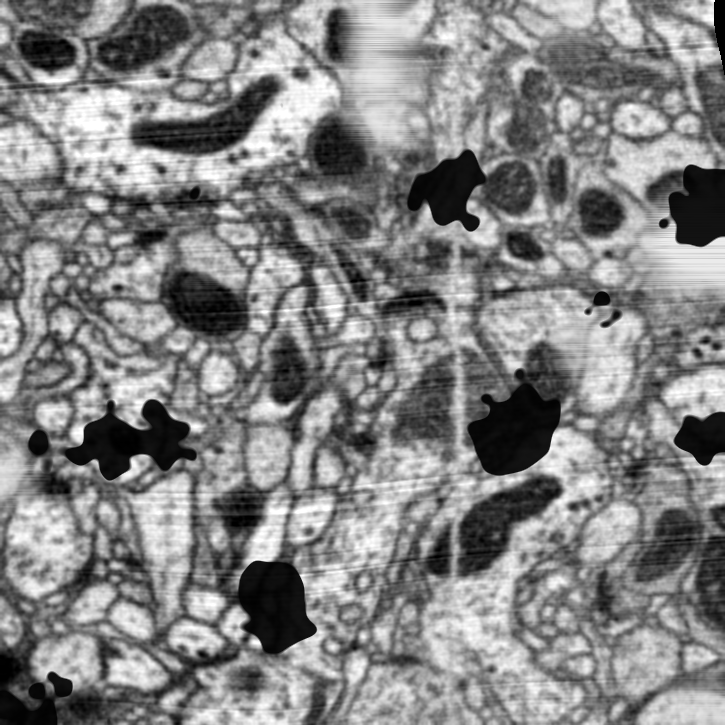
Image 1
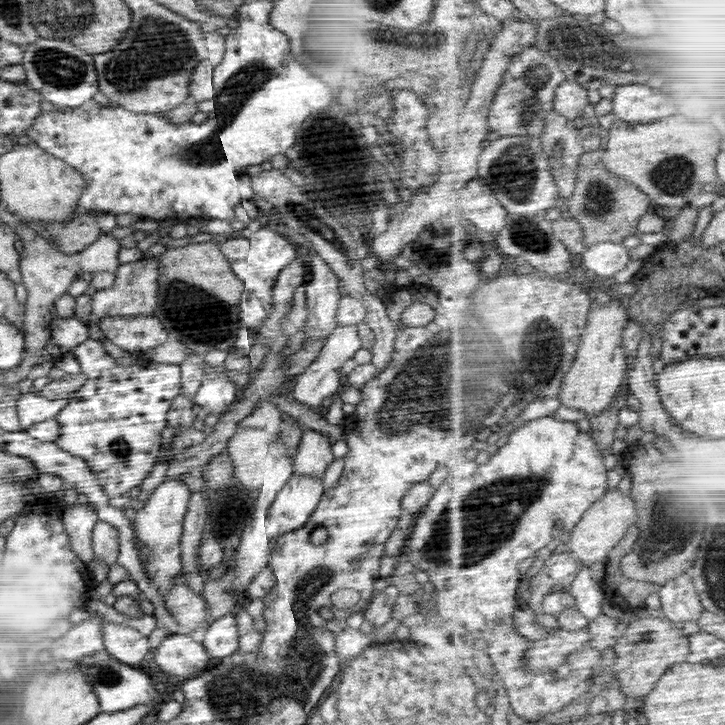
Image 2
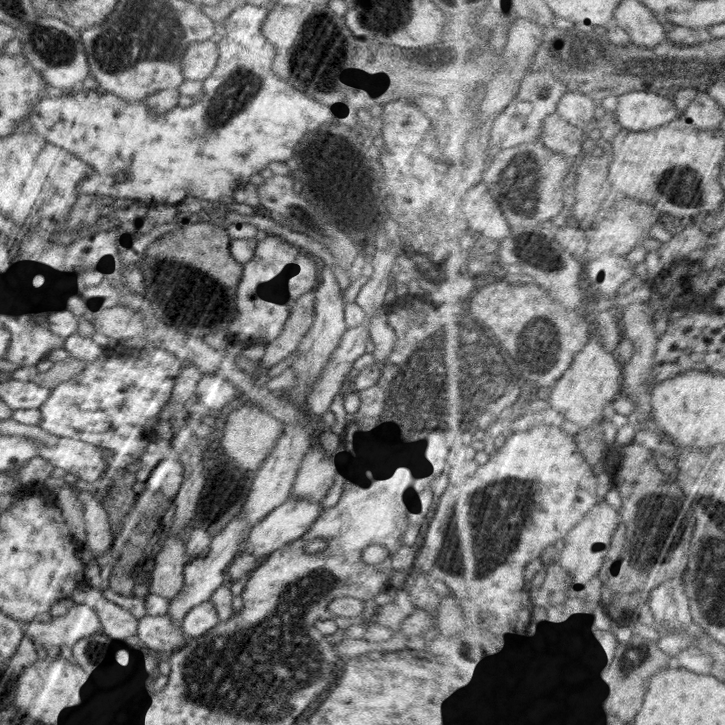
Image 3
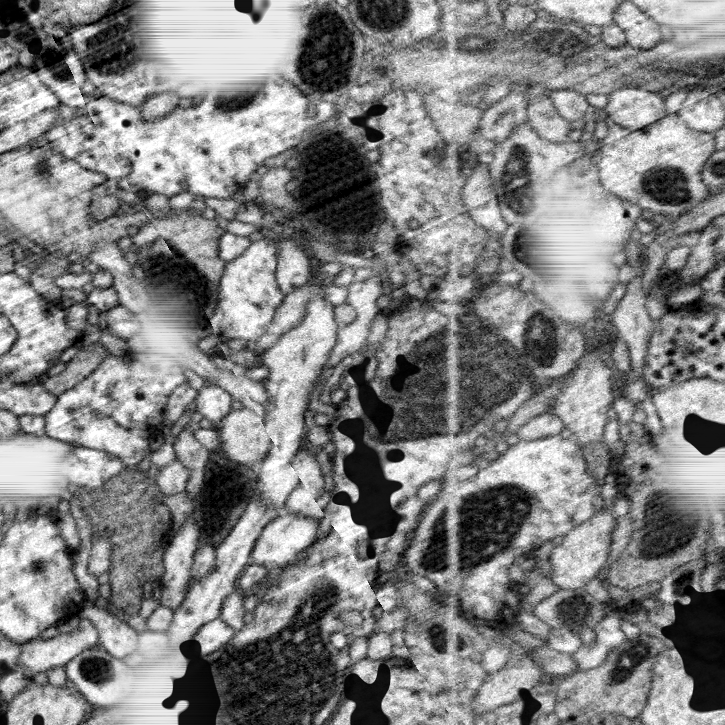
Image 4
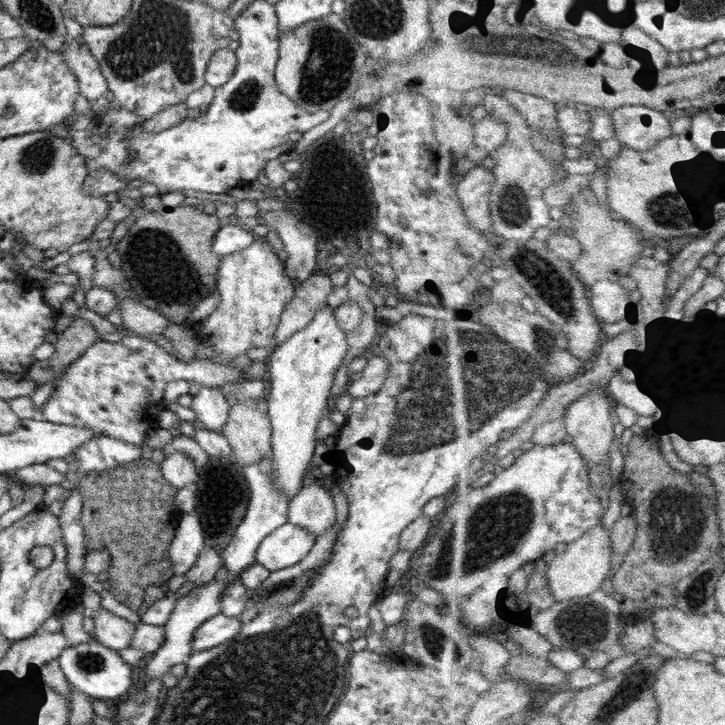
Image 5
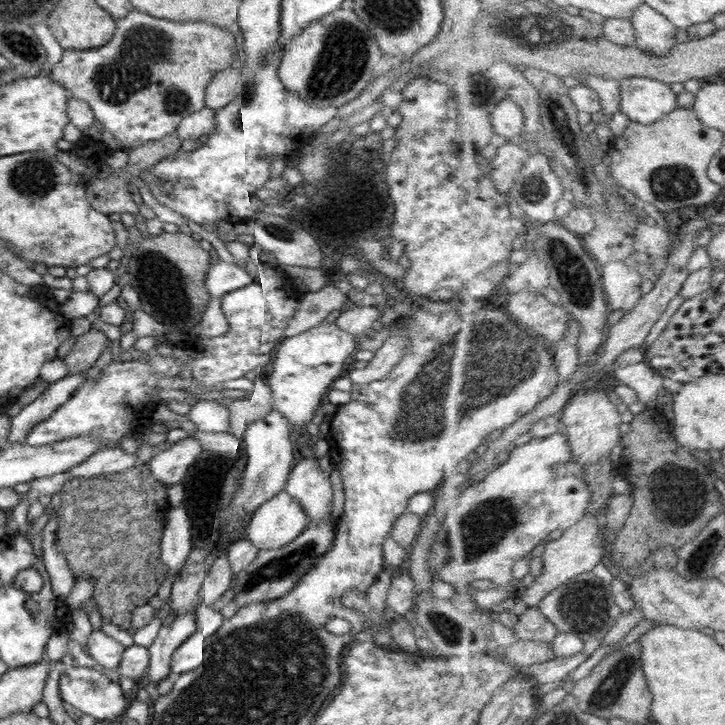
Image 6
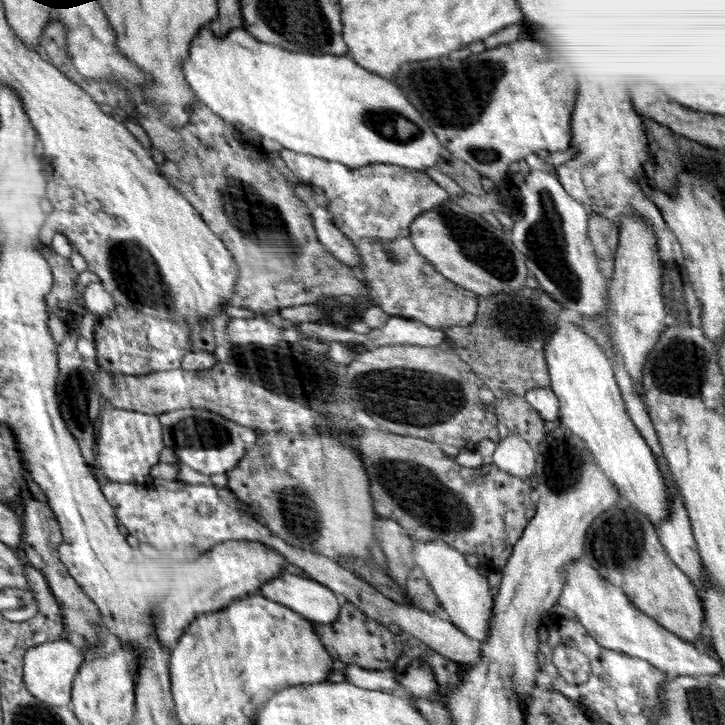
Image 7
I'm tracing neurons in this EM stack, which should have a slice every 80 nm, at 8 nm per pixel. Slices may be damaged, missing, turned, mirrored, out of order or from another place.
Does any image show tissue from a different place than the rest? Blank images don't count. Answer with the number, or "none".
7

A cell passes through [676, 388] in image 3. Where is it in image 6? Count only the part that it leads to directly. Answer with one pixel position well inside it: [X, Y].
[712, 411]

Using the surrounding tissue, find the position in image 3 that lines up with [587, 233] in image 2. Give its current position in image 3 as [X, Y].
[594, 242]

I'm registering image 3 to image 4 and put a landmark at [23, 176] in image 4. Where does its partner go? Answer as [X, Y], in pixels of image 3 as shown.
[14, 168]

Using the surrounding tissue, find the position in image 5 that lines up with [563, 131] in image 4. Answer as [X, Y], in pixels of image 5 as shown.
[564, 144]

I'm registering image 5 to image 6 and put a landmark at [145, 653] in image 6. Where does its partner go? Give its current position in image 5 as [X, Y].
[154, 633]

